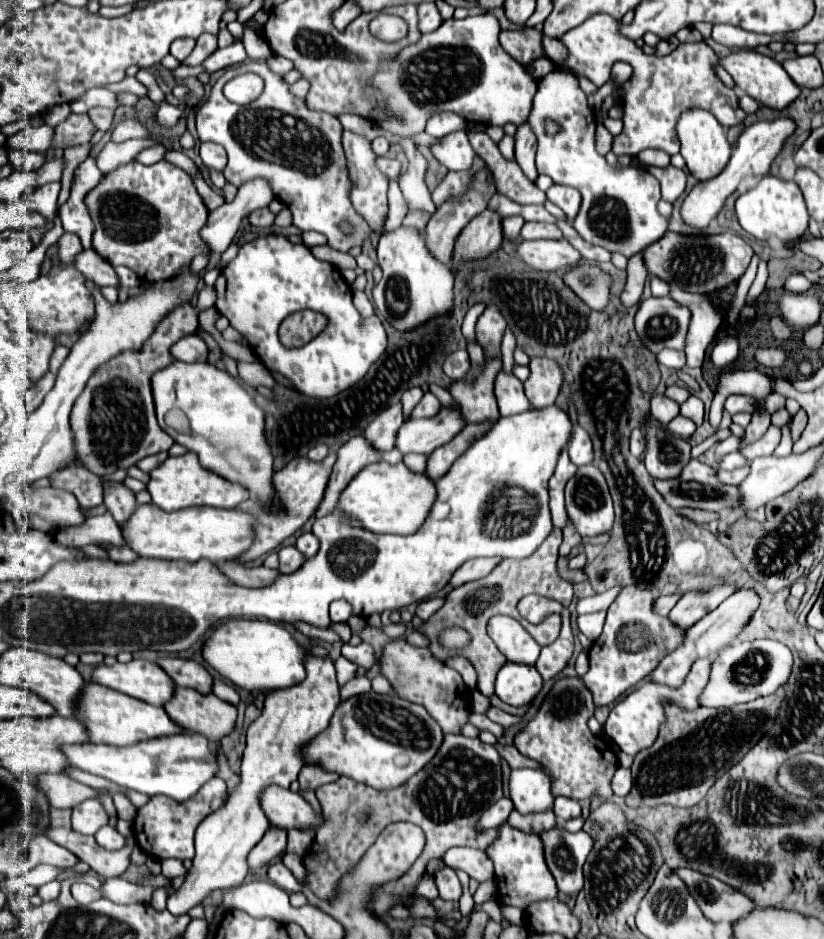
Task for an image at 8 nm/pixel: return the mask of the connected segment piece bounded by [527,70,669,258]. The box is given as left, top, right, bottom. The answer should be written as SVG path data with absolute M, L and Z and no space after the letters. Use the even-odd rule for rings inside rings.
M555 70L539 80L539 90L535 94L527 124L537 136L537 172L551 176L555 184L571 186L581 192L583 204L573 228L587 242L603 246L609 252L621 252L629 258L663 238L669 218L657 212L657 202L661 200L657 178L645 168L613 168L603 156L597 154L595 114L571 72ZM545 118L557 120L563 130L557 136L547 136L543 128Z

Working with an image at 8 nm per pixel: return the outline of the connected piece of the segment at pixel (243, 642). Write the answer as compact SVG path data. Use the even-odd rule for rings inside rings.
M243 618L227 620L213 630L213 634L205 640L201 652L205 662L215 672L219 672L219 676L251 692L253 690L269 692L269 690L289 688L305 680L305 666L303 666L305 650L277 622L243 620Z

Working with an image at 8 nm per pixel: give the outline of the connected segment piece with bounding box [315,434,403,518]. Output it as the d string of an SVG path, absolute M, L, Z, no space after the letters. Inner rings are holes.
M363 434L351 438L347 444L341 446L341 450L337 452L337 462L333 466L333 474L329 478L329 484L325 488L325 496L315 512L315 518L333 514L339 502L339 496L343 492L343 488L347 488L347 484L355 478L355 474L359 474L367 464L373 462L389 462L389 464L397 464L403 460L403 454L399 450L395 452L375 452L371 450L371 446L363 440Z

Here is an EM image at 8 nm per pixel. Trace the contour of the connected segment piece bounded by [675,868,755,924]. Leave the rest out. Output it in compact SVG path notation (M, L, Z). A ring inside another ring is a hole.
M675 868L675 874L687 884L701 912L711 922L735 922L755 908L755 904L729 884L695 872L691 868Z

